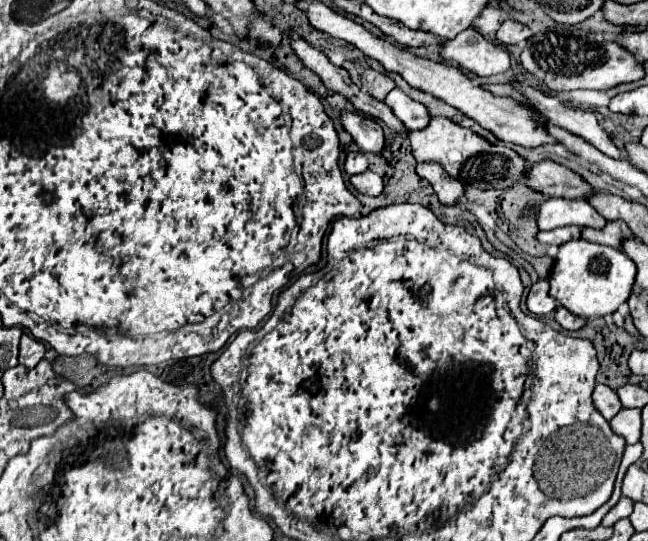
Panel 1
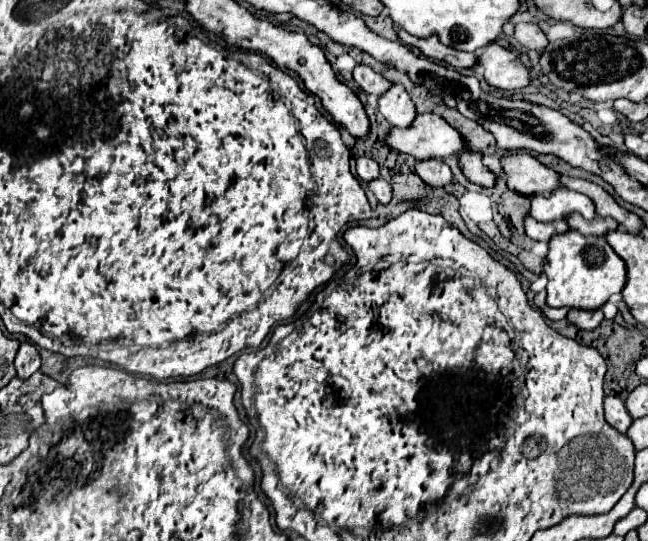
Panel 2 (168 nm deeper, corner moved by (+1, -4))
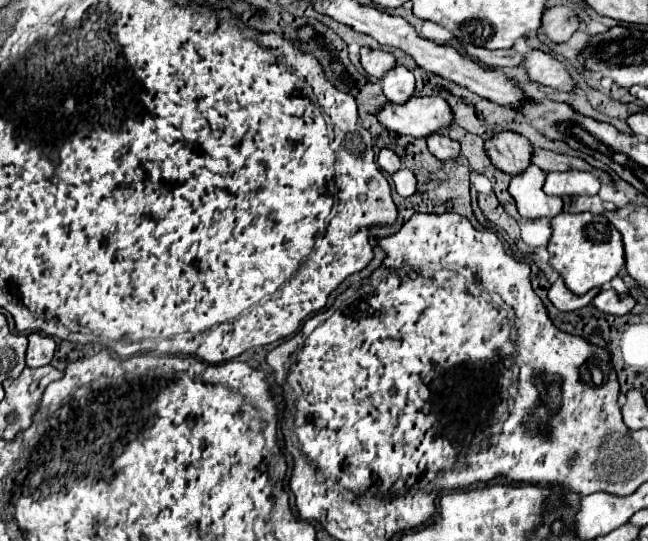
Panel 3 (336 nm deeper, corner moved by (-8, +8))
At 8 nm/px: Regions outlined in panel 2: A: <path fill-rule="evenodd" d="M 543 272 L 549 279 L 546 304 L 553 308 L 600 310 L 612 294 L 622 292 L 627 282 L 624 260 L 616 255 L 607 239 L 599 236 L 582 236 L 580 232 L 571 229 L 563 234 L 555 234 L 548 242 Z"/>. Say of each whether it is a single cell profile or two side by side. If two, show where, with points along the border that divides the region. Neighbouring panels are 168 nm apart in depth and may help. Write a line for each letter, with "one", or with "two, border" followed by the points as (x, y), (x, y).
A: one

